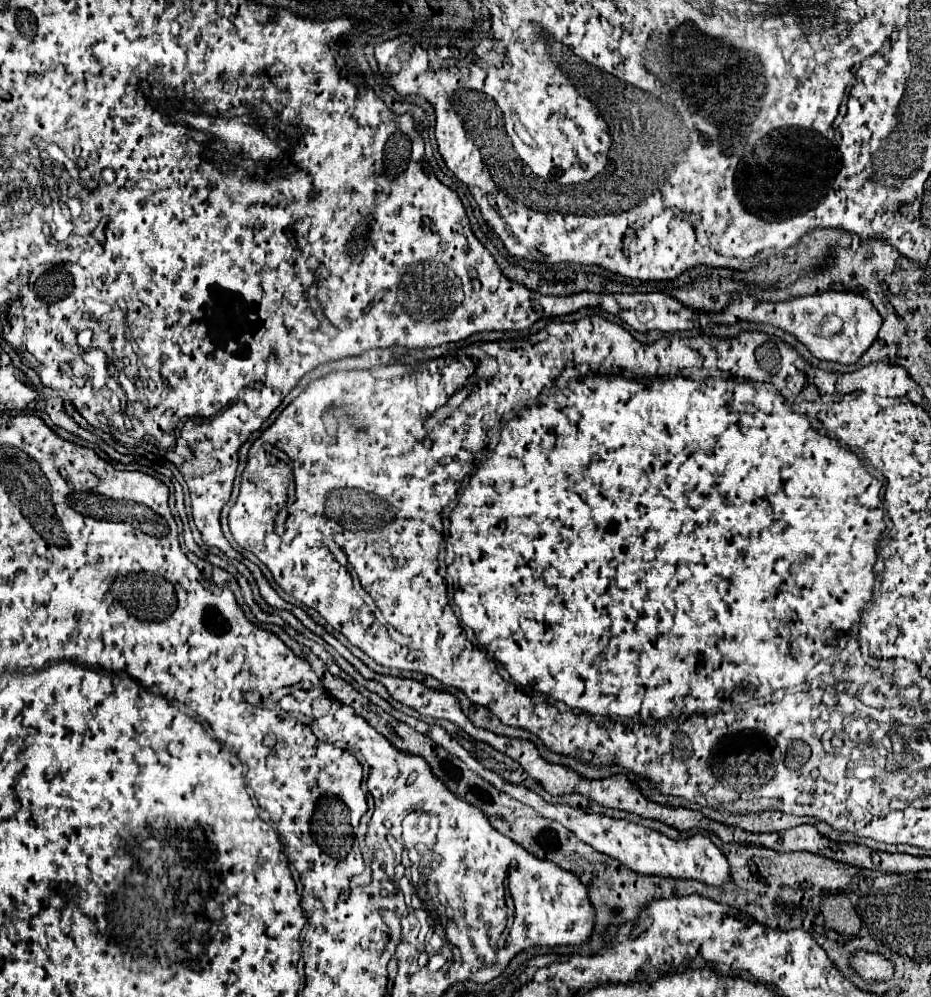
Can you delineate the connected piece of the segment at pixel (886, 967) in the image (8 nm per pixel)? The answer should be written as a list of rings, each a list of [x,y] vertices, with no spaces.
[[[857,952],[851,958],[851,966],[857,970],[859,976],[865,980],[889,980],[893,976],[891,962],[885,956],[869,954],[869,952]]]

